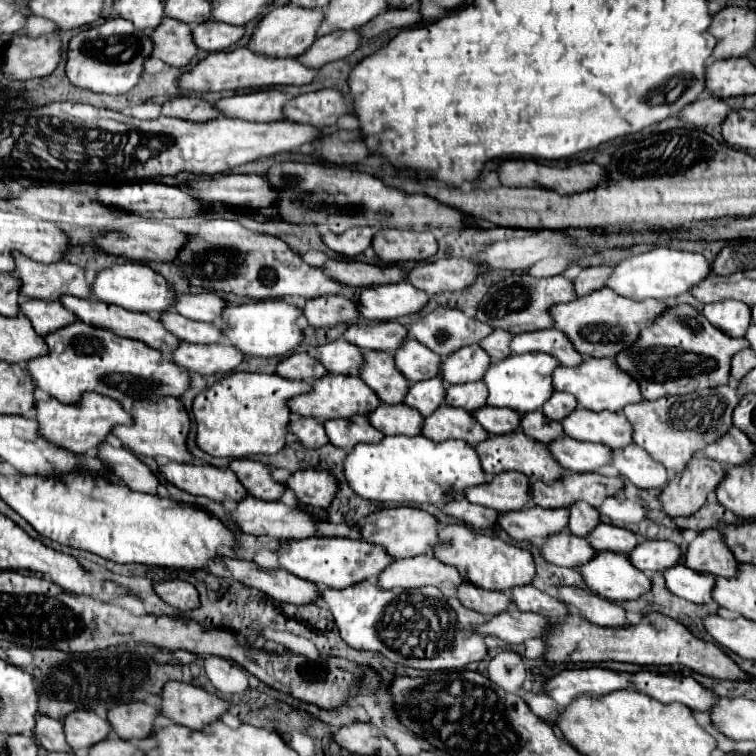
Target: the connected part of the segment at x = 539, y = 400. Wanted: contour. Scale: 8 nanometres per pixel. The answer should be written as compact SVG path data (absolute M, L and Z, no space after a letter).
M525 353L525 355L511 355L503 361L493 361L483 377L483 381L489 389L487 405L509 407L521 415L541 409L543 403L555 391L551 373L555 371L557 365L559 365L559 361L549 353Z

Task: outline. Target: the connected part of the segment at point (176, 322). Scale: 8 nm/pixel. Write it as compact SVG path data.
M167 311L161 315L163 325L187 343L221 343L225 339L223 329L217 323L201 323L181 317L177 311Z

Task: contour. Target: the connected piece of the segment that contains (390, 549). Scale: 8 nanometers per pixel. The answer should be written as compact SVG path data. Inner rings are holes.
M395 507L395 509L383 509L377 513L371 513L361 525L361 537L365 541L387 547L387 553L395 559L427 555L441 543L437 517L415 507Z

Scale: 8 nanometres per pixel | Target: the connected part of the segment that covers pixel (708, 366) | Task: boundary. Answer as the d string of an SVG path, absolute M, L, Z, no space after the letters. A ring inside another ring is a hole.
M689 305L669 307L653 327L641 333L639 341L631 349L625 349L617 355L617 365L635 377L641 385L641 395L647 401L665 397L665 395L687 395L707 387L719 387L729 381L731 357L749 347L749 341L733 339L715 329L703 313L695 311Z

